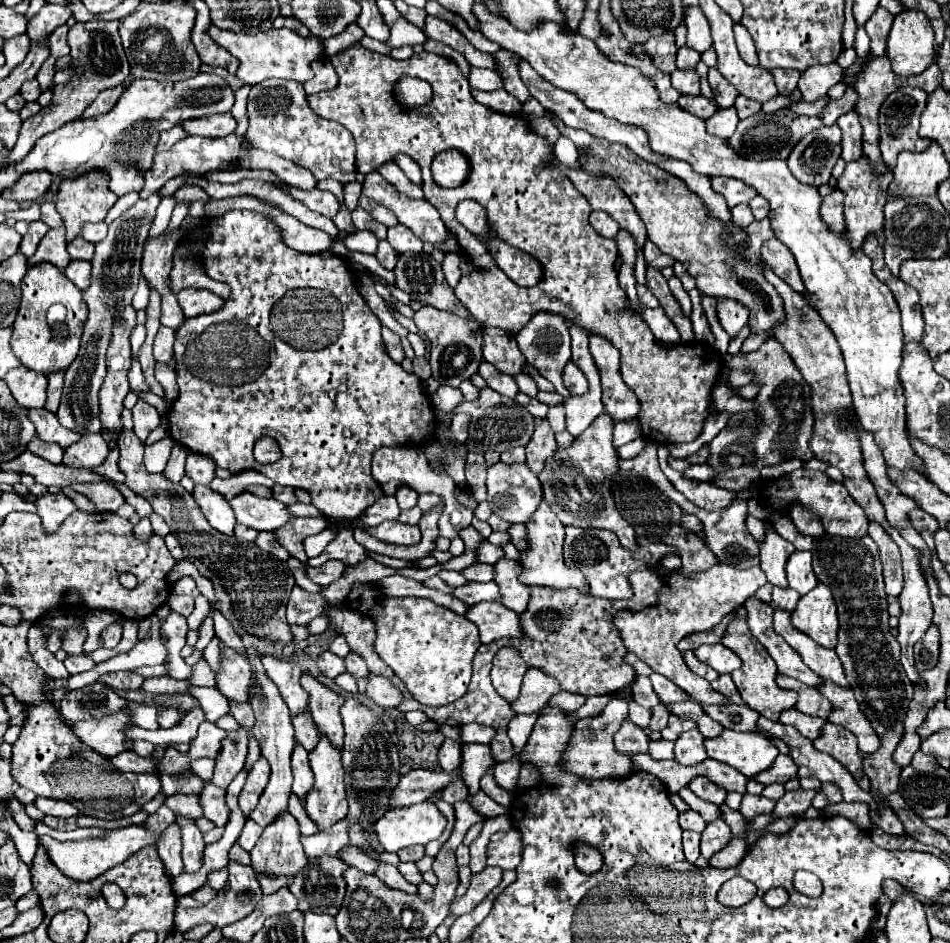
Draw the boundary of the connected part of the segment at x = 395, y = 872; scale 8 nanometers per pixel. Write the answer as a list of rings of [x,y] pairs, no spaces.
[[[367,849],[365,853],[367,853],[367,857],[371,857],[371,859],[375,859],[375,861],[379,863],[379,867],[377,867],[375,875],[377,875],[381,881],[385,881],[385,883],[387,883],[389,887],[393,887],[393,889],[399,889],[399,891],[405,891],[405,893],[411,893],[411,895],[413,895],[413,893],[417,893],[417,887],[415,887],[415,885],[411,885],[411,883],[407,883],[407,881],[399,875],[399,869],[397,869],[397,867],[393,867],[393,865],[387,865],[387,863],[379,861],[371,849]]]

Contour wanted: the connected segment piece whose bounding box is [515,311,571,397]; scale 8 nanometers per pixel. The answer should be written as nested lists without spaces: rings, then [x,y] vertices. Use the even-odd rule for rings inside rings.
[[[539,311],[531,317],[531,321],[515,335],[517,345],[521,349],[521,353],[525,355],[527,363],[531,367],[535,367],[539,371],[539,375],[543,375],[547,381],[551,381],[555,385],[555,391],[559,395],[569,397],[569,391],[565,391],[563,379],[561,379],[561,371],[565,367],[565,363],[571,359],[571,339],[569,339],[569,325],[567,319],[563,315],[557,313],[547,313],[547,311]]]

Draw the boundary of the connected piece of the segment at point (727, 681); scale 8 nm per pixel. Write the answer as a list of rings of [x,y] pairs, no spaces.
[[[719,675],[719,679],[715,679],[711,685],[713,685],[715,691],[719,691],[727,699],[731,699],[735,705],[743,705],[743,699],[741,699],[741,695],[739,695],[739,691],[737,691],[731,675]]]

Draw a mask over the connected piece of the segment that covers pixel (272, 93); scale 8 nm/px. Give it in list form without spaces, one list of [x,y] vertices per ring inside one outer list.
[[[267,79],[253,85],[247,99],[249,129],[247,137],[263,151],[277,153],[299,167],[309,169],[315,179],[335,179],[339,183],[355,181],[355,143],[349,131],[335,121],[323,119],[307,103],[303,83],[285,79]]]

